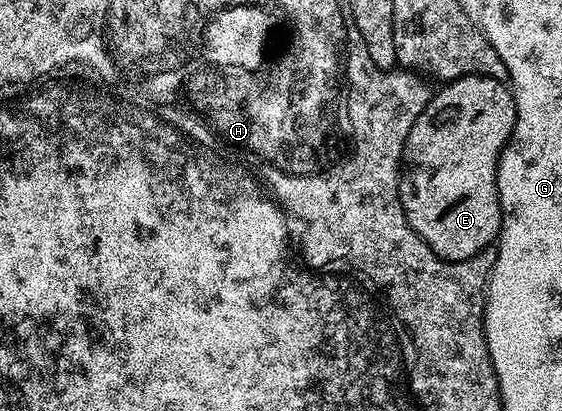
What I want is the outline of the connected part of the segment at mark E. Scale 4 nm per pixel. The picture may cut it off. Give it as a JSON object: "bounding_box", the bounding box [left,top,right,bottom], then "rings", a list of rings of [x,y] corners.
{"bounding_box":[399,74,515,262],"rings":[[[476,74],[457,78],[439,91],[436,89],[421,116],[417,116],[403,146],[405,169],[399,180],[399,199],[413,232],[417,232],[439,258],[460,262],[477,256],[477,252],[498,239],[503,213],[497,192],[497,168],[514,127],[515,98],[508,83]]]}

